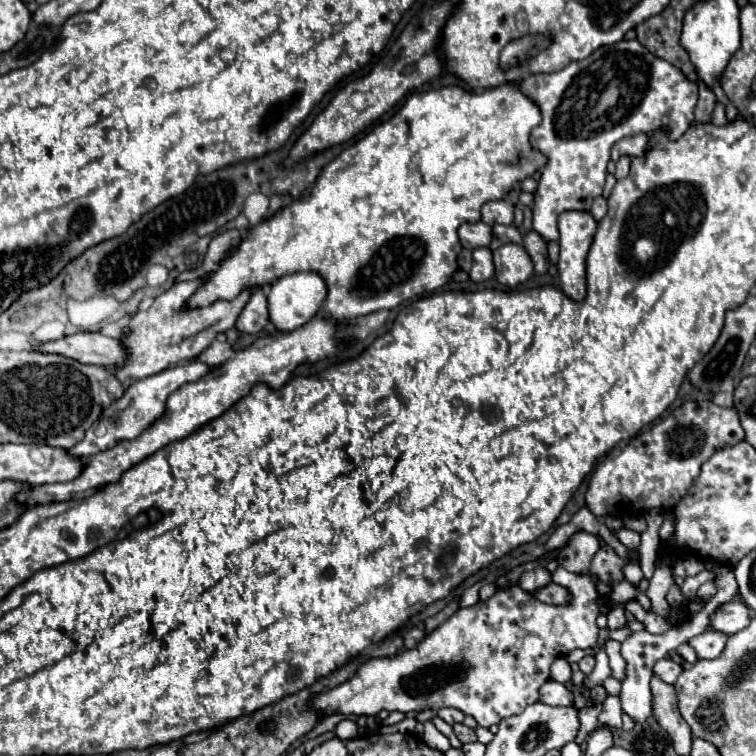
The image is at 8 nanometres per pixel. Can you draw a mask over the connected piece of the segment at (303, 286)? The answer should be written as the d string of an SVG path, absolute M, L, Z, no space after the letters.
M300 272L300 274L292 274L276 280L266 294L268 294L268 314L274 328L278 332L294 332L316 316L326 296L326 284L314 272Z

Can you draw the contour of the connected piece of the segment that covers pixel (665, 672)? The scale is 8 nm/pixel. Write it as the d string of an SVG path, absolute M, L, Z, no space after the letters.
M664 658L664 660L658 660L658 662L656 662L654 672L656 672L656 674L658 674L666 684L676 684L678 676L682 674L682 666L676 664L674 660Z

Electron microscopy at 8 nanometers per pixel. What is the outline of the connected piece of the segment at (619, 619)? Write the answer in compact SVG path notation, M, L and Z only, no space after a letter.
M612 602L610 606L610 612L608 612L608 628L614 630L614 628L620 628L626 624L626 618L624 618L624 606L620 602Z

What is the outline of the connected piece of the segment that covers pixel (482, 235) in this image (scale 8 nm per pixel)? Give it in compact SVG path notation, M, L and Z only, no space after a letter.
M484 222L462 224L462 226L458 228L458 236L460 236L462 246L468 248L468 250L474 250L474 248L480 248L480 246L488 246L490 240L492 240L490 226L484 224Z

